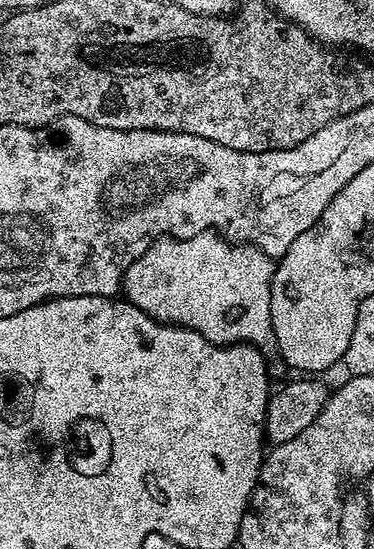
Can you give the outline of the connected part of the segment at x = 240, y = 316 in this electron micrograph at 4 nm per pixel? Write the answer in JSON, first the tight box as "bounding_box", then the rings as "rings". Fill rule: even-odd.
{"bounding_box":[121,232,275,348],"rings":[[[218,232],[197,234],[191,238],[159,237],[150,243],[141,256],[134,261],[122,277],[121,293],[158,322],[171,326],[183,326],[200,332],[217,346],[245,344],[266,348],[275,341],[274,321],[270,311],[270,280],[274,277],[275,263],[264,252],[249,244],[235,244]]]}

